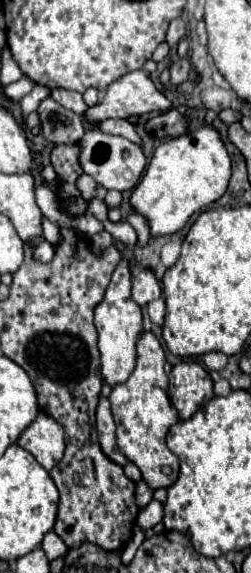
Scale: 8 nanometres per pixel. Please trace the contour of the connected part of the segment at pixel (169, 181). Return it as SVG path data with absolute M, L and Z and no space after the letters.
M198 125L194 131L172 137L156 147L130 203L136 213L148 219L152 235L172 235L188 223L192 213L204 209L226 193L230 175L232 161L218 129L212 125Z

